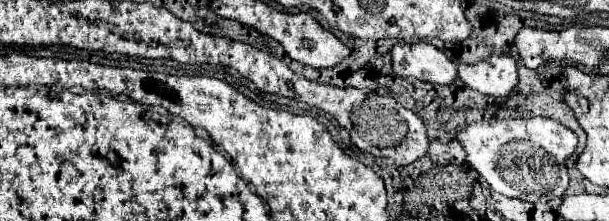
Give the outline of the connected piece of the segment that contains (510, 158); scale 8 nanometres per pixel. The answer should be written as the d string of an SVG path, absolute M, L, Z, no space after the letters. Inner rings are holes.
M507 119L495 123L471 123L457 131L457 141L465 147L467 163L493 191L505 197L517 197L529 203L563 197L569 185L565 159L575 151L577 137L555 119Z

